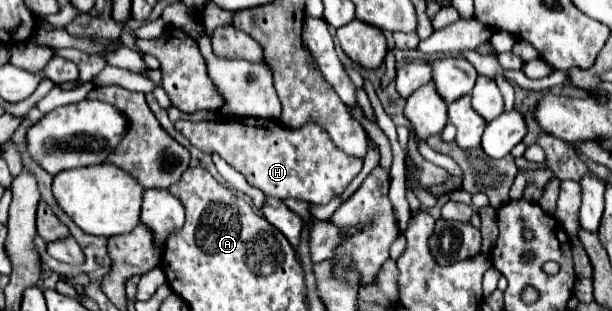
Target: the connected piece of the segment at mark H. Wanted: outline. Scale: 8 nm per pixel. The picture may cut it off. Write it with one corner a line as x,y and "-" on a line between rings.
233,119
233,121
201,121
201,123
189,123
189,121
177,121
175,127
203,153
219,153
231,167
235,167
251,187
261,189
265,195
277,197
277,199
303,199
307,203
319,203
327,205
333,197
339,197
345,187
353,181
353,177
361,171
363,161
357,157
351,157
343,153
319,125
303,125
303,129
283,129
283,125
267,119

